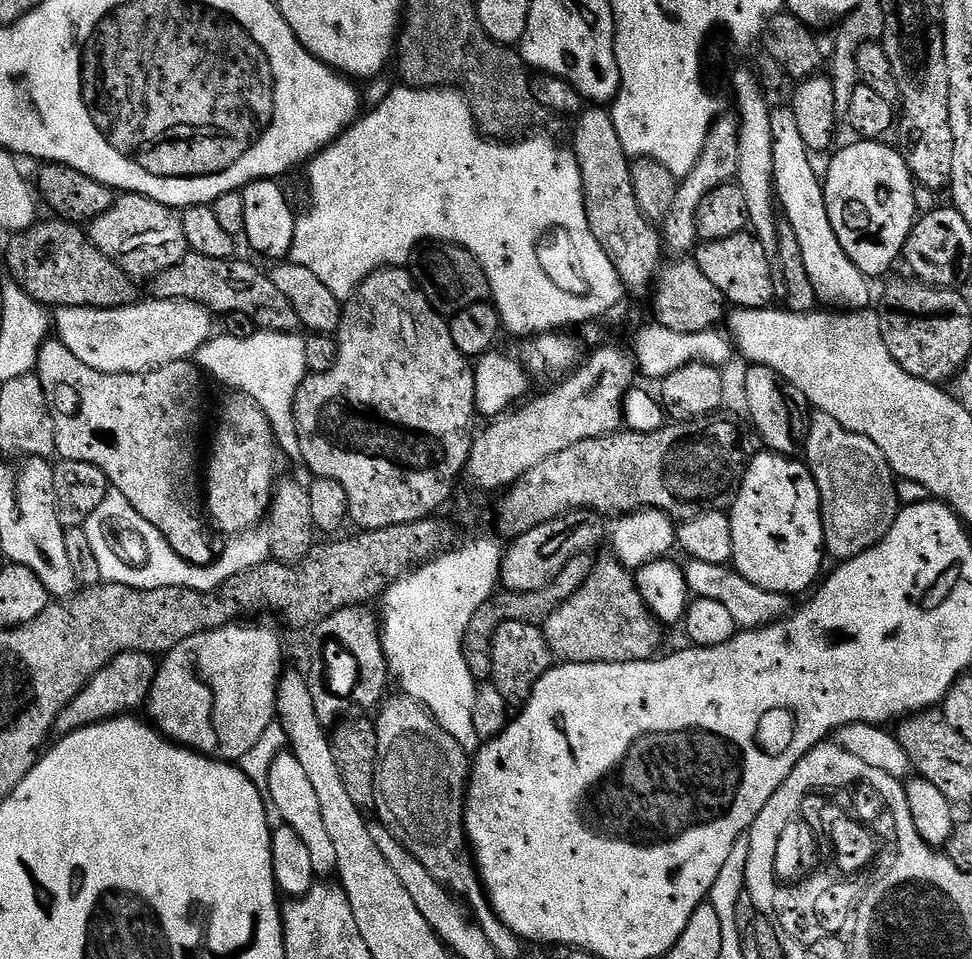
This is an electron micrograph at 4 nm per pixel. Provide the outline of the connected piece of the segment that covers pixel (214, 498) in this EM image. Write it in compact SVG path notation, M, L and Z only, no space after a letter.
M228 394L216 416L208 473L203 473L204 500L212 520L224 532L239 534L255 529L265 519L272 505L278 447L266 414L248 396Z

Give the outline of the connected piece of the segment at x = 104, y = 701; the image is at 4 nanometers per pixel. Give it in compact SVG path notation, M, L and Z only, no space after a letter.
M123 652L118 654L98 674L88 679L88 685L79 692L58 714L55 731L60 734L76 732L91 724L101 724L104 720L135 713L135 708L145 703L156 677L158 660L155 655L146 652Z

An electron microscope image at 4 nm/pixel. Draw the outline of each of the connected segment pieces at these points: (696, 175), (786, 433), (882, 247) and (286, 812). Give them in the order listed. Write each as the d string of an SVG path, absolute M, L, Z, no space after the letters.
M717 115L712 121L712 127L706 134L706 142L702 146L702 154L694 167L683 173L682 179L676 185L674 202L662 221L662 244L672 254L688 254L695 249L698 243L696 231L698 230L698 206L702 206L702 198L710 194L710 190L718 190L718 186L731 184L739 177L738 166L738 134L740 121L735 115Z
M753 364L744 376L744 400L748 403L748 416L760 435L763 447L777 456L795 457L804 451L804 439L808 437L810 405L803 394L782 374L770 370L770 366Z
M880 140L855 141L849 148L844 148L828 164L828 177L823 177L826 210L830 214L830 226L834 226L834 234L838 234L838 242L842 242L842 250L869 278L880 276L892 263L901 259L904 243L907 242L912 228L916 225L917 185L910 169L906 166L904 157L895 147L887 148Z
M289 751L280 752L270 766L269 787L267 795L271 807L280 814L280 820L290 825L302 838L310 853L310 859L314 862L314 870L317 874L335 873L336 859L334 858L334 846L332 839L323 823L322 813L319 810L319 799L316 797L315 789L307 777L299 761Z

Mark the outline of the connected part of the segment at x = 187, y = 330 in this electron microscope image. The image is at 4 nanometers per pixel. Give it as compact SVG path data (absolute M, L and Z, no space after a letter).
M147 299L117 308L66 306L55 309L55 339L62 341L66 350L70 350L78 362L90 366L90 370L144 376L179 360L191 361L199 348L213 338L213 313L198 302Z

